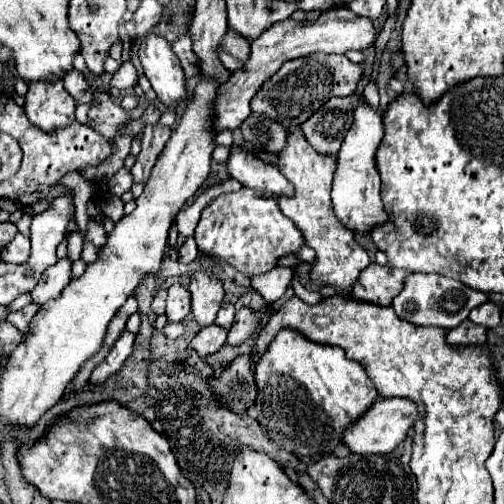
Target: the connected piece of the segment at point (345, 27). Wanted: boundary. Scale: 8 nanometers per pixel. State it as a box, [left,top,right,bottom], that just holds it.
[213,8,377,130]

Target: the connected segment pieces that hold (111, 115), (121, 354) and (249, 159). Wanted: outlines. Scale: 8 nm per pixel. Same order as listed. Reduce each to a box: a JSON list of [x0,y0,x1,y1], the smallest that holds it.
[[89,92,129,142],[91,330,135,384],[227,150,295,198]]

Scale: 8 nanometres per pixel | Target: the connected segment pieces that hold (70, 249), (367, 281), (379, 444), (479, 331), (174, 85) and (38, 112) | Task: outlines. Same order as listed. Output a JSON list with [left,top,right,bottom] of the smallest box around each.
[[67,225,83,262],[351,264,407,306],[343,398,419,454],[445,320,487,346],[139,36,187,106],[25,82,75,132]]

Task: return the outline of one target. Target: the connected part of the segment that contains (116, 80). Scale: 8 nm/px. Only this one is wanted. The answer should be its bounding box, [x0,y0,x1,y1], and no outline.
[110,60,138,90]

